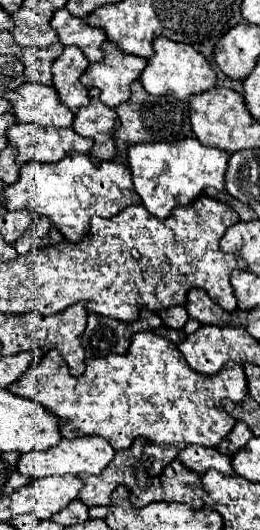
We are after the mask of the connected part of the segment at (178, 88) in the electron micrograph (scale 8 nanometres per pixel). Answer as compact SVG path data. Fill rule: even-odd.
M158 37L154 41L154 51L156 51L154 57L148 59L148 65L140 77L142 87L150 95L170 95L174 99L190 99L192 95L216 87L216 71L206 61L206 57L188 43L176 43L166 37Z

